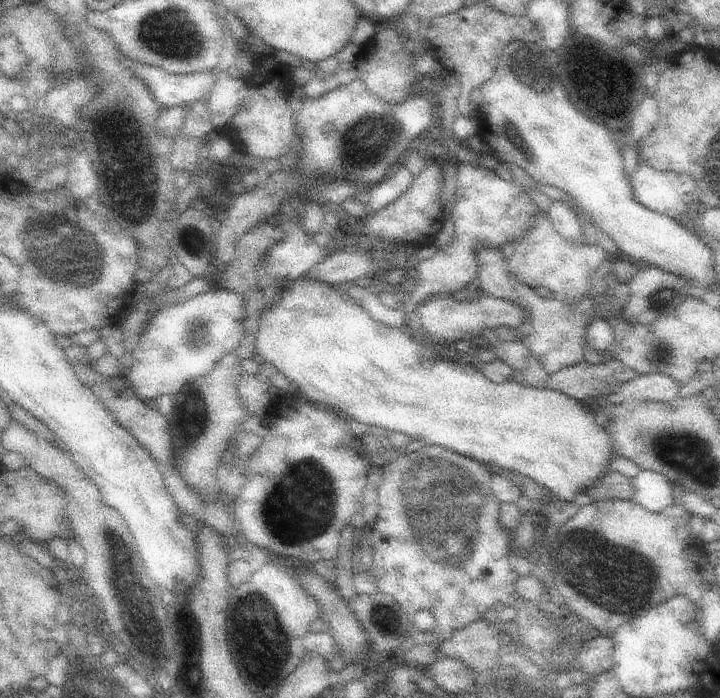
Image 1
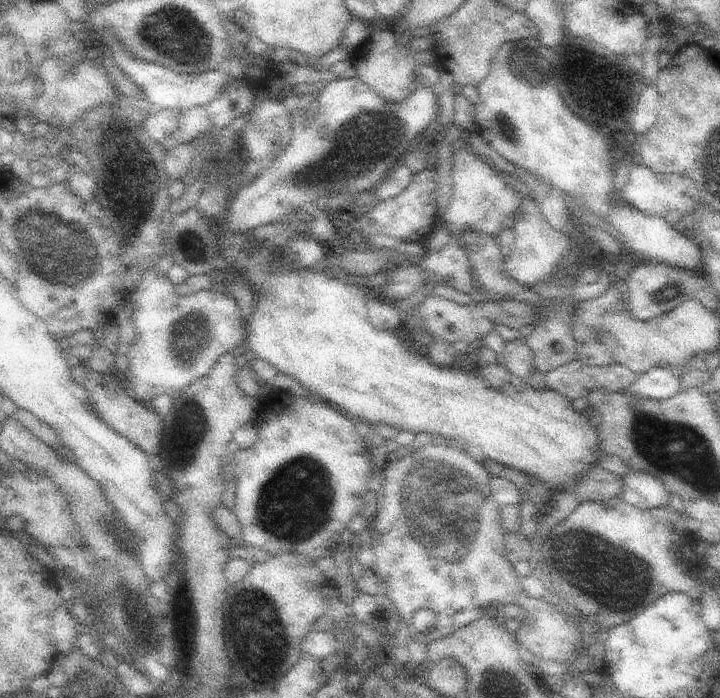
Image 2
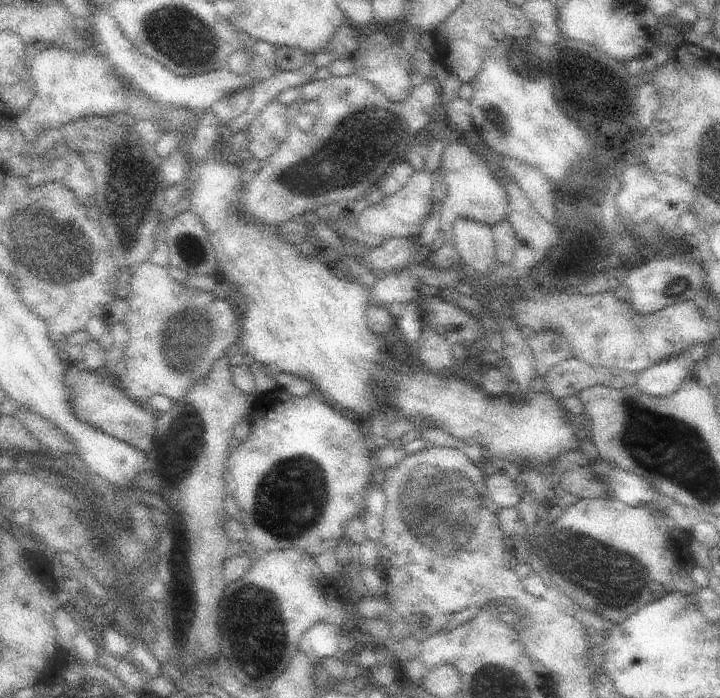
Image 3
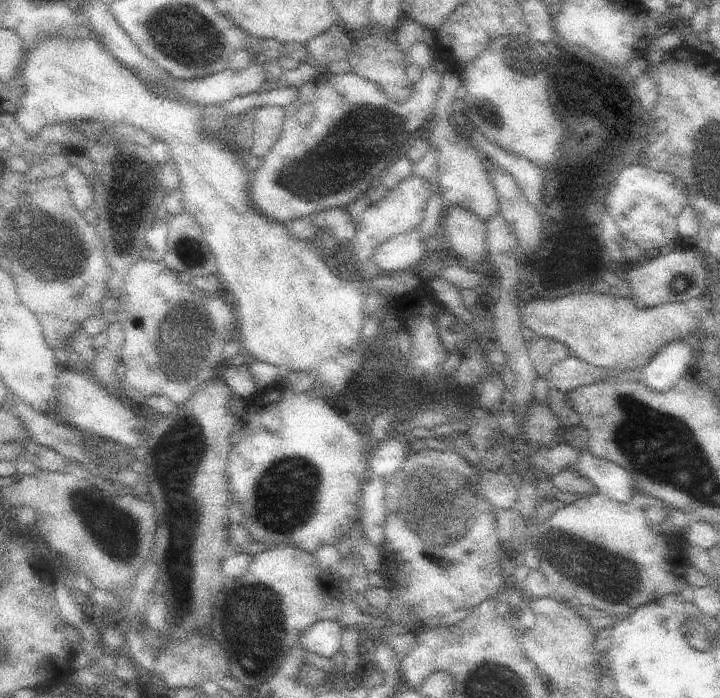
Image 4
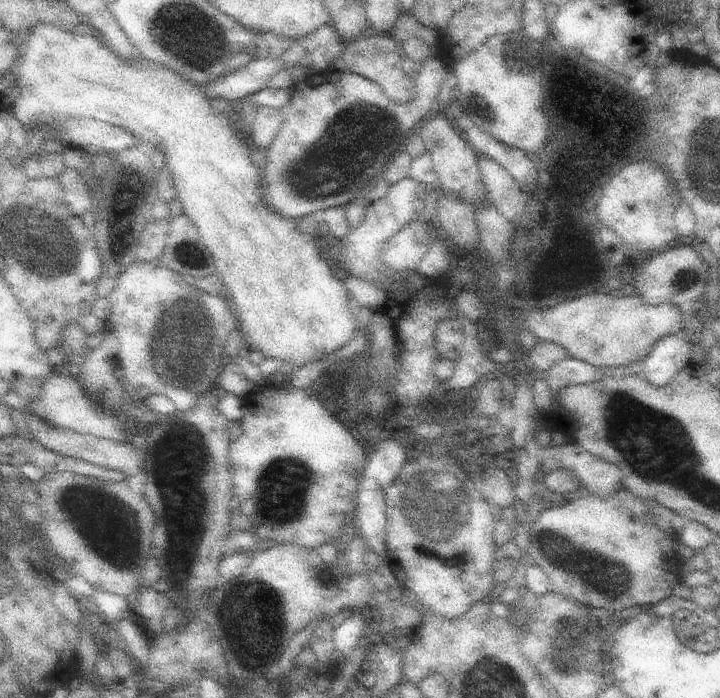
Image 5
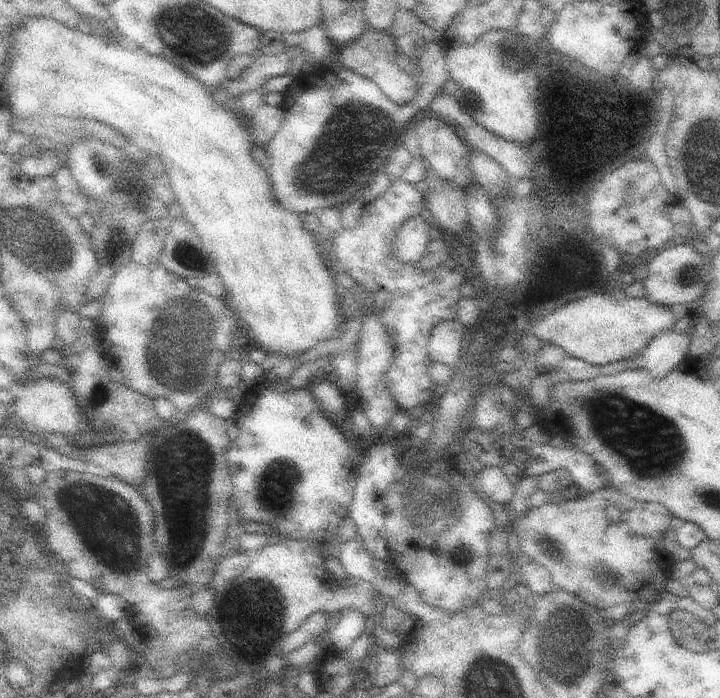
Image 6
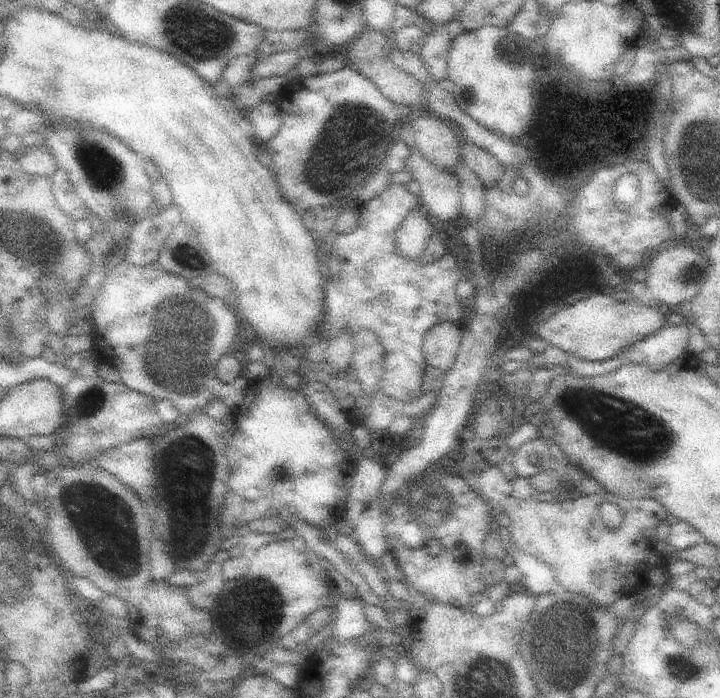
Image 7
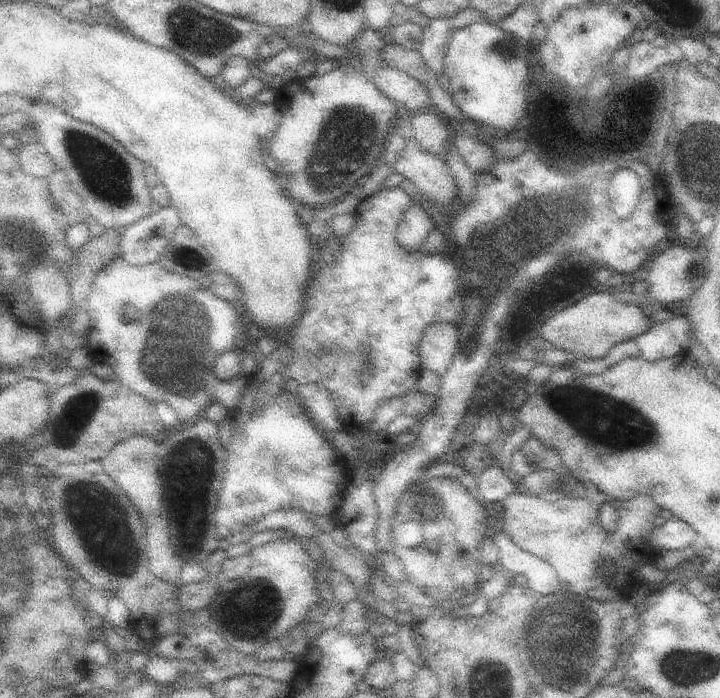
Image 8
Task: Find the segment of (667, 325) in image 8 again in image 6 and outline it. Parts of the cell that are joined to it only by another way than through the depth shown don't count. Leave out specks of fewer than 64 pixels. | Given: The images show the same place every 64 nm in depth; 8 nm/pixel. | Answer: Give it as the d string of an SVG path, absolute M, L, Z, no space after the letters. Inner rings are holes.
M665 330L659 336L655 336L645 352L645 370L655 378L663 378L667 376L675 366L683 364L689 356L689 342L691 342L691 334L683 334L677 330Z

